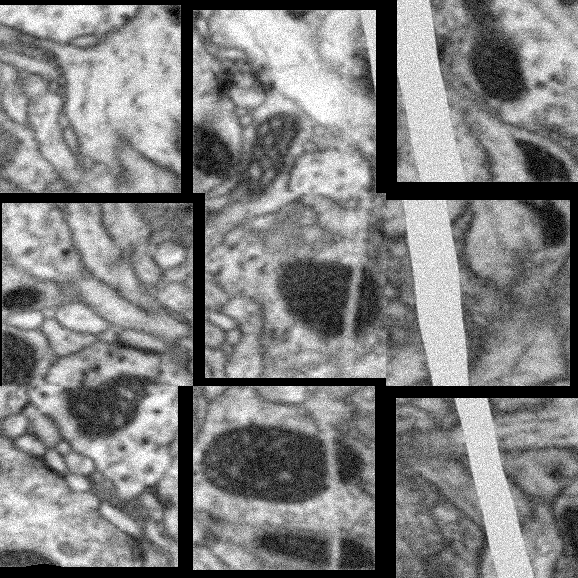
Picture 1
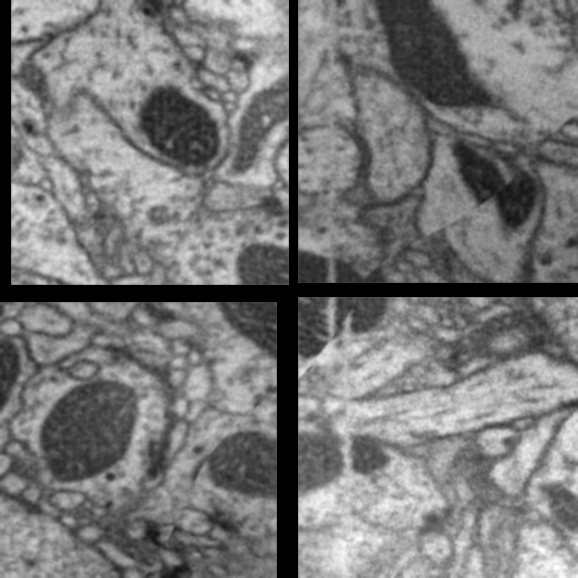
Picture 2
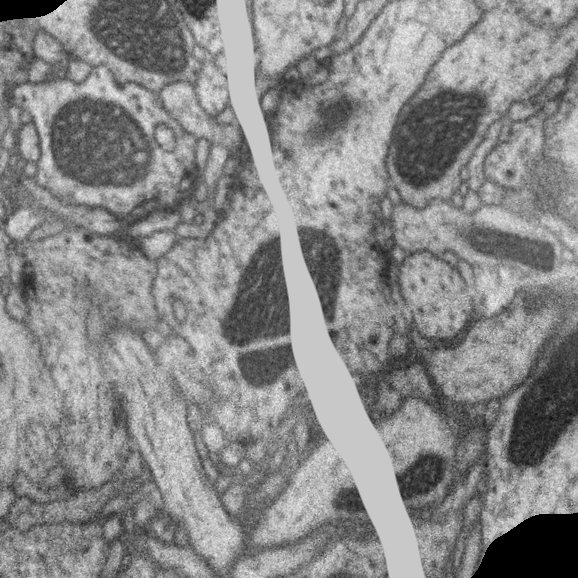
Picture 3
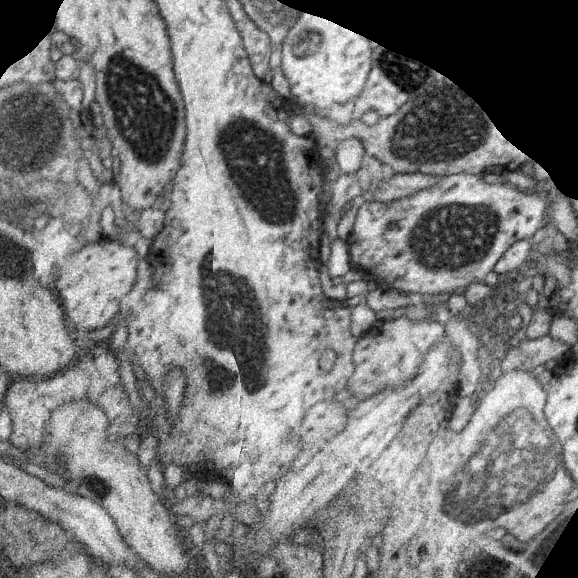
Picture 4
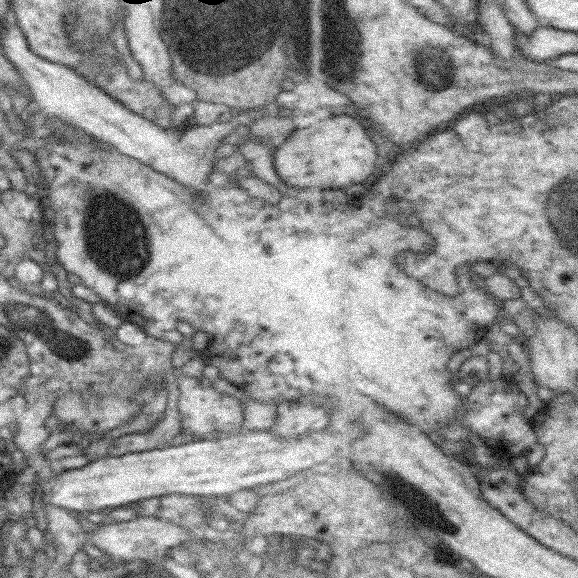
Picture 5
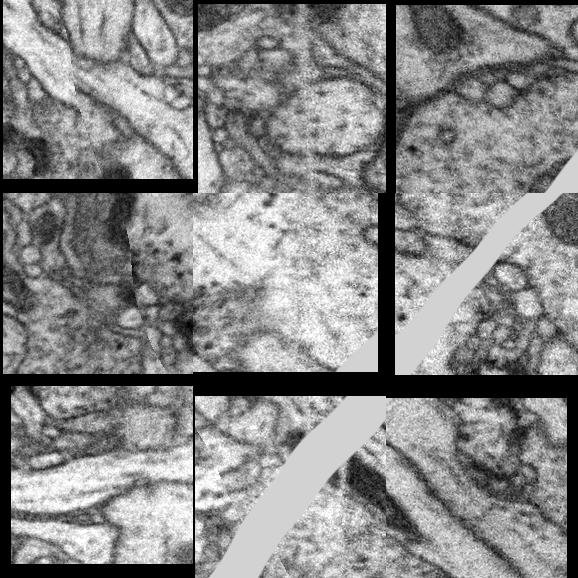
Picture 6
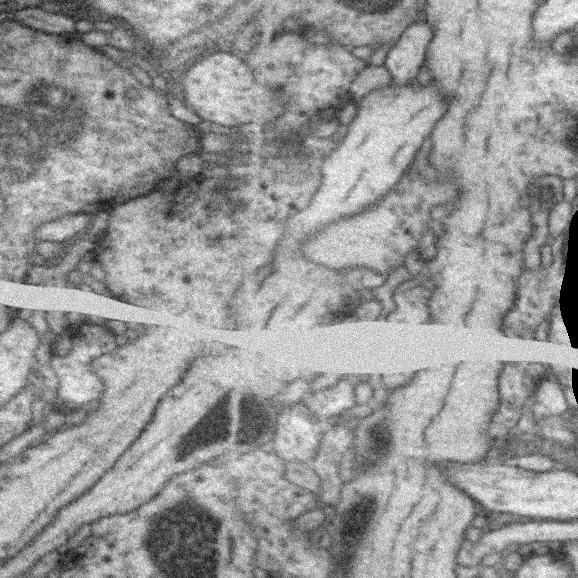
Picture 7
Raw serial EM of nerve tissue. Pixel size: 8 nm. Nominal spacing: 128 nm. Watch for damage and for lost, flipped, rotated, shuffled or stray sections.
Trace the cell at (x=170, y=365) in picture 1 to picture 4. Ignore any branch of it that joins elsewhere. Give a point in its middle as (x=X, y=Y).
(x=447, y=237)

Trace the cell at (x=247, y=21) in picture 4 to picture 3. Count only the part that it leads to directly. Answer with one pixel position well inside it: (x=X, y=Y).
(x=370, y=7)

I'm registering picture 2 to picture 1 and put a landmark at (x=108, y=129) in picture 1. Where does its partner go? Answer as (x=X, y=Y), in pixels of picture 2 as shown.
(x=98, y=128)

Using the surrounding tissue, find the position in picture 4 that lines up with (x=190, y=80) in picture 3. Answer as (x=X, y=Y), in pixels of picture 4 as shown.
(x=380, y=159)

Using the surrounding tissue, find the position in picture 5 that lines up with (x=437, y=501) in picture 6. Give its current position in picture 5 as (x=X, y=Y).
(x=448, y=478)

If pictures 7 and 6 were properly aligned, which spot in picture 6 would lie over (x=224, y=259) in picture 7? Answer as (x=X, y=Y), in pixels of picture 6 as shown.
(x=323, y=275)

